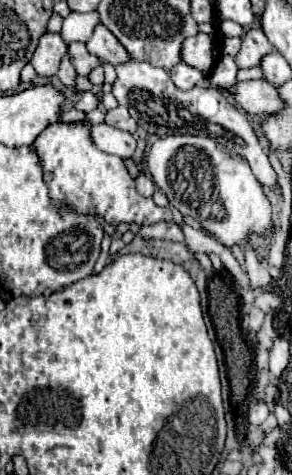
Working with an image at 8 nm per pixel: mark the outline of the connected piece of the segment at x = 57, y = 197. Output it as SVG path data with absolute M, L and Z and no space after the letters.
M56 122L48 126L32 144L48 184L50 200L56 208L68 208L76 214L102 216L108 224L140 224L150 226L162 220L172 220L170 206L156 206L152 198L144 198L136 192L134 178L128 174L122 158L106 154L96 148L90 136L90 122Z

